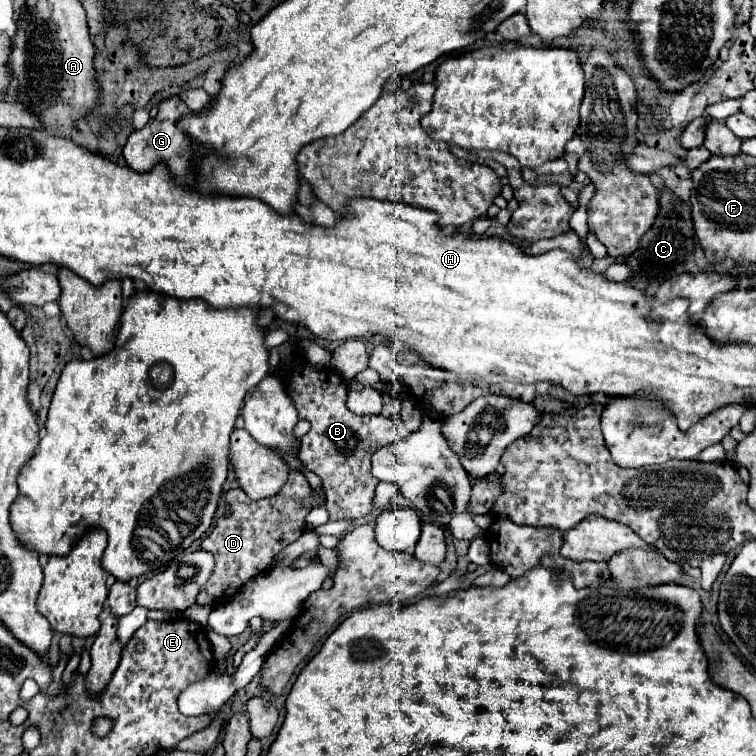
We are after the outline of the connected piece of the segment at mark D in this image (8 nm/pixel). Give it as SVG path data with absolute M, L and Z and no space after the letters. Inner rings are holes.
M290 472L282 490L272 498L252 502L240 488L226 492L228 510L222 518L216 520L216 528L212 528L212 532L200 544L200 550L206 550L214 556L216 566L198 594L198 604L214 606L216 602L230 600L230 596L236 596L248 580L268 570L268 566L272 566L274 562L274 556L282 548L302 536L302 532L306 530L304 518L308 510L300 508L300 502L308 492L310 484L300 472Z

